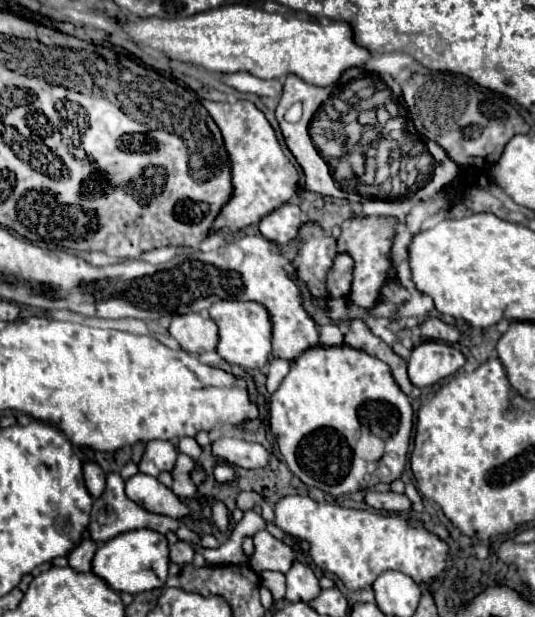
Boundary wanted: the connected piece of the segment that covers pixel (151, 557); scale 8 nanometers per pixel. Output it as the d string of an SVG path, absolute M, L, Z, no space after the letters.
M133 529L129 533L121 533L103 543L93 557L93 573L105 579L113 591L119 593L125 591L131 595L163 587L167 579L167 567L169 567L167 537L151 529Z

